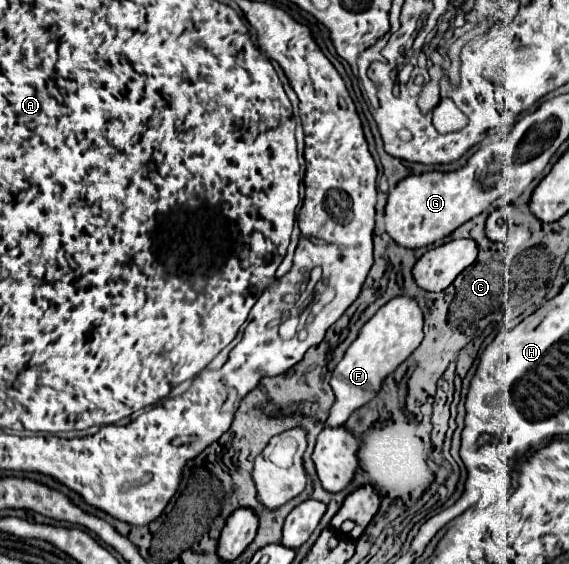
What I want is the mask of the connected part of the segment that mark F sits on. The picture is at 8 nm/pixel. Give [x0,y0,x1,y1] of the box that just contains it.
[324,296,422,428]

